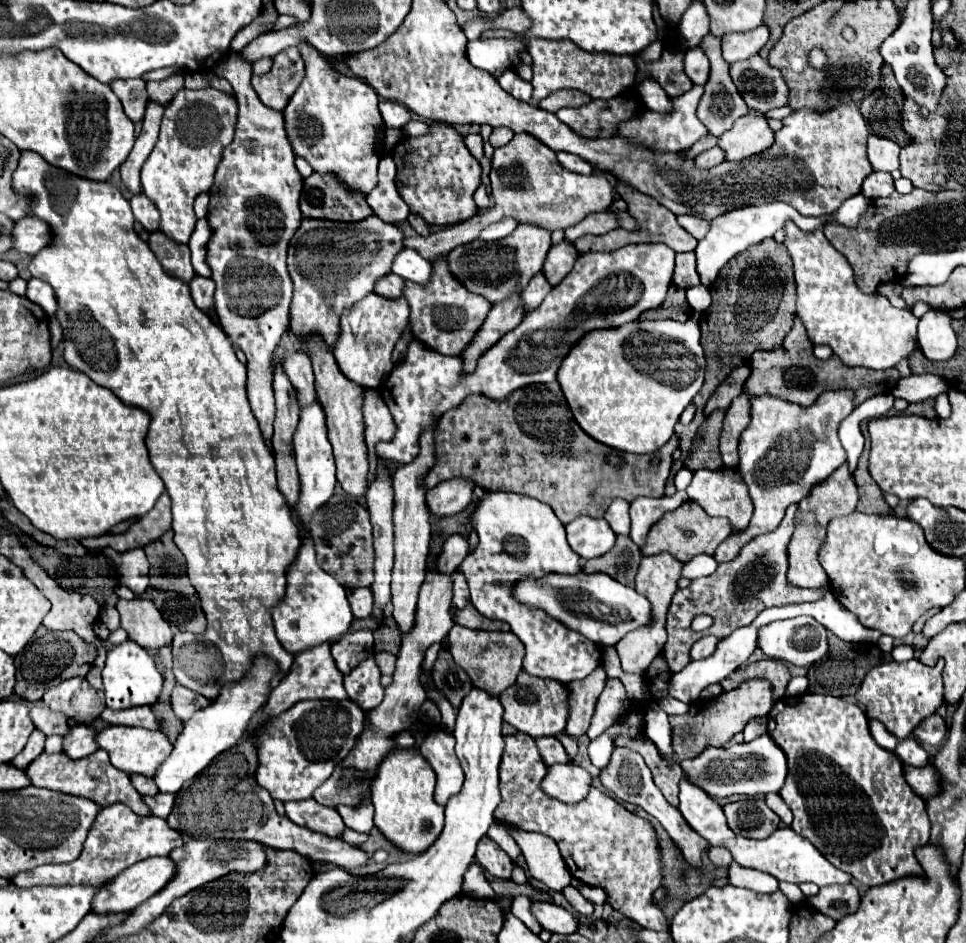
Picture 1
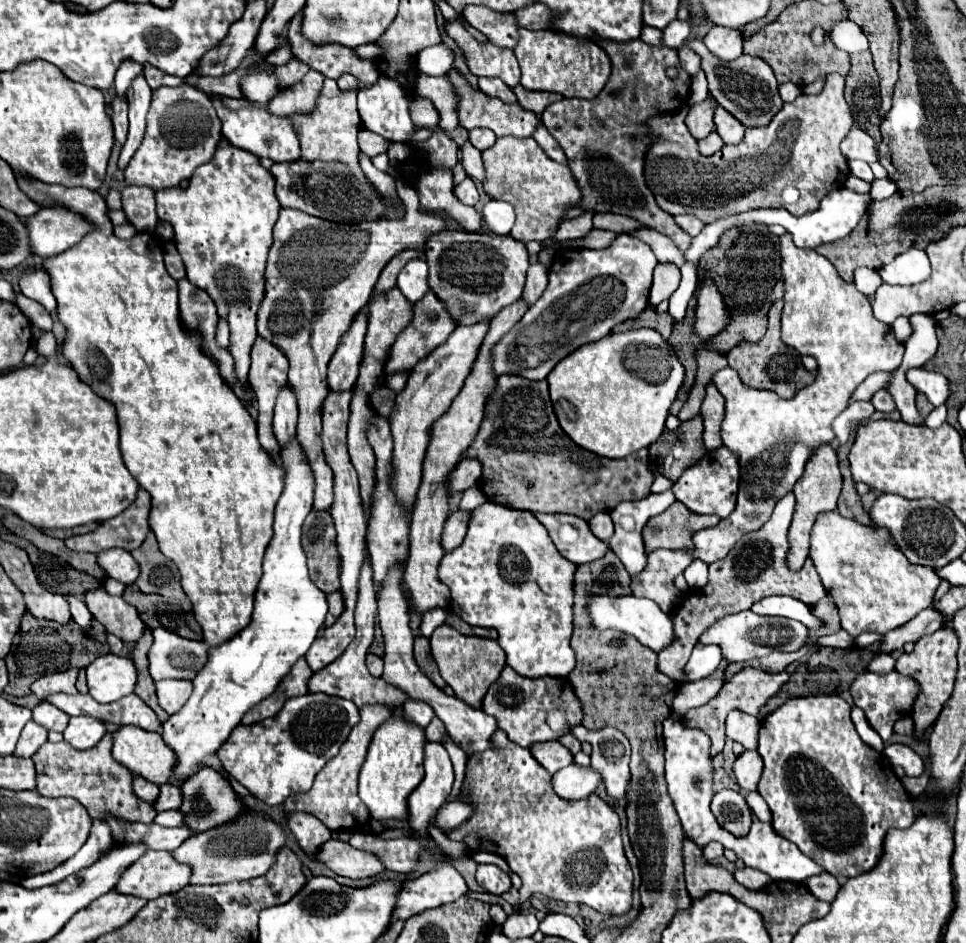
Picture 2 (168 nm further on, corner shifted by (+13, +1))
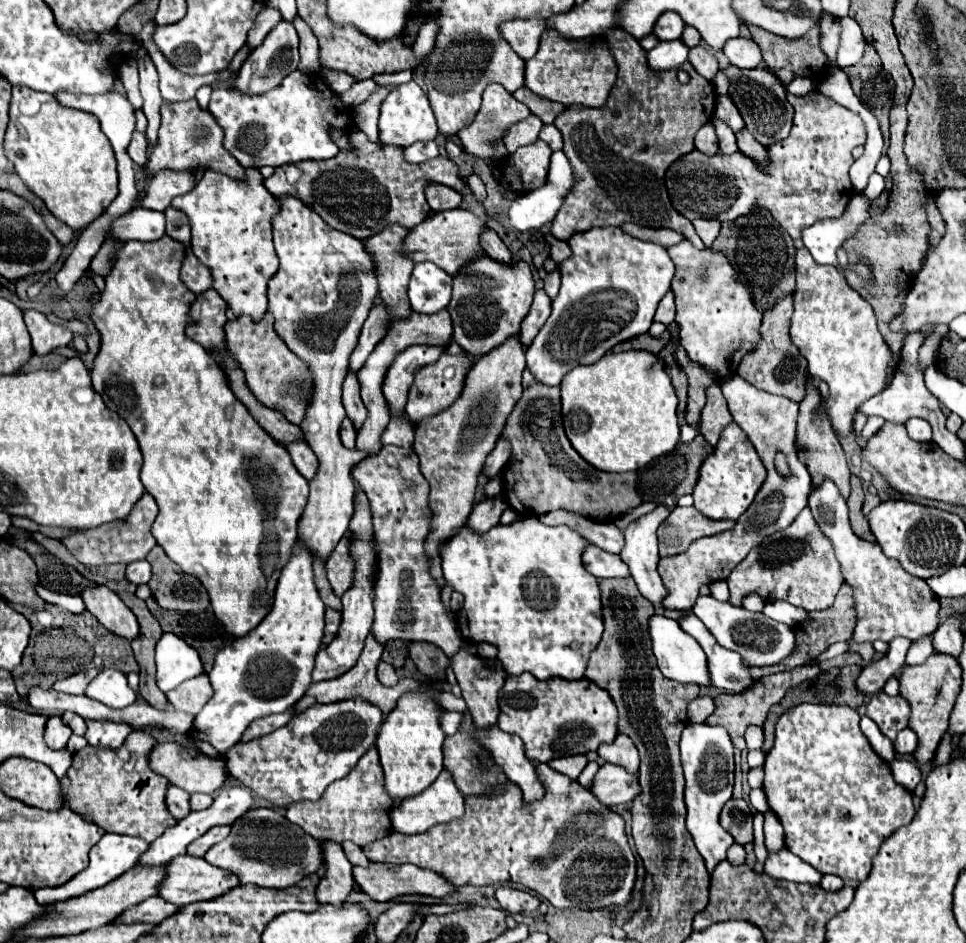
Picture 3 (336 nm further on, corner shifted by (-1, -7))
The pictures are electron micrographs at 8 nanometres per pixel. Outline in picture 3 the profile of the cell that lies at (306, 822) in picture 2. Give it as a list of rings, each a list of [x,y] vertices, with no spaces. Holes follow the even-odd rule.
[[[324,843],[322,853],[324,853],[324,861],[326,861],[326,875],[318,883],[316,899],[318,899],[318,903],[340,905],[346,901],[346,897],[354,889],[352,865],[348,863],[346,855],[342,853],[340,845],[336,845],[336,843]]]

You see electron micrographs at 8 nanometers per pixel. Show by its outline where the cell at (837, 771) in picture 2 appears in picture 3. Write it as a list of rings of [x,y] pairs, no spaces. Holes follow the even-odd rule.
[[[798,705],[784,713],[774,731],[774,747],[764,763],[764,793],[770,809],[786,833],[786,849],[804,859],[822,875],[838,875],[844,881],[864,881],[872,869],[872,857],[882,841],[908,825],[916,813],[912,793],[894,783],[890,767],[882,761],[858,727],[860,715],[846,705]]]

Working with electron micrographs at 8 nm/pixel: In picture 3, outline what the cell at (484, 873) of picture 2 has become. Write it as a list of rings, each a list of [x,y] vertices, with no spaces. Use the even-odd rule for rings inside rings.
[[[498,887],[496,899],[500,907],[508,913],[520,913],[520,911],[534,911],[540,907],[540,899],[528,891],[514,889],[514,887]]]

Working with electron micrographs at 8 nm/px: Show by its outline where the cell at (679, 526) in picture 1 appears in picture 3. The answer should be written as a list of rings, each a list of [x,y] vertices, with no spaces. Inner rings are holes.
[[[676,507],[670,511],[670,515],[664,519],[664,523],[658,529],[658,541],[660,541],[660,555],[678,555],[688,549],[688,545],[700,537],[716,535],[726,529],[732,529],[736,521],[714,521],[704,517],[694,507]]]

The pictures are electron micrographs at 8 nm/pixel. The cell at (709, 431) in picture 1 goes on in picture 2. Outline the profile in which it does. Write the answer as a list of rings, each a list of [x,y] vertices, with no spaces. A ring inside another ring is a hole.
[[[698,415],[686,423],[680,423],[676,431],[662,433],[660,441],[650,447],[650,459],[658,461],[660,473],[676,481],[684,469],[696,465],[706,455],[706,447],[702,445],[702,429],[702,417]]]

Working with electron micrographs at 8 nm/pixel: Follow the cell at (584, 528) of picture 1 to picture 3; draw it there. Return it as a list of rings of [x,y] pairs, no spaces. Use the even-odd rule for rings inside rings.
[[[590,545],[584,551],[584,567],[598,579],[622,579],[628,577],[628,565],[618,555],[604,553],[600,547]]]

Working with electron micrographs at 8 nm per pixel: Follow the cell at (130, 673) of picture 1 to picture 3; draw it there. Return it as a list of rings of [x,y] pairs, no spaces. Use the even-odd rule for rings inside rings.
[[[102,669],[84,691],[86,697],[100,701],[112,709],[128,707],[136,701],[136,691],[128,687],[126,675],[116,669]]]

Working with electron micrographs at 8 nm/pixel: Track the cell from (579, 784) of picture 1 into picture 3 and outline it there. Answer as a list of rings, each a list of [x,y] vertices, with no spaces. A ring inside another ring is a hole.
[[[604,763],[594,777],[594,785],[590,791],[598,797],[602,805],[612,807],[612,805],[628,803],[636,795],[640,795],[640,783],[638,783],[638,775],[628,773],[624,767]]]

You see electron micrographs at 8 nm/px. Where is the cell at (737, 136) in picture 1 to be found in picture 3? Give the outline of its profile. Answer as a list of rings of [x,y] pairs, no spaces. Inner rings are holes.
[[[720,95],[716,99],[716,109],[714,109],[714,117],[722,119],[724,123],[728,123],[732,127],[732,131],[740,131],[744,129],[744,121],[734,105],[734,101],[728,95]]]

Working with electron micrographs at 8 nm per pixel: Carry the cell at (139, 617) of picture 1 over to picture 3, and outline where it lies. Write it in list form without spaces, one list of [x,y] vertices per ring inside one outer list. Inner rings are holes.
[[[106,585],[88,587],[80,593],[86,611],[90,611],[110,633],[124,637],[128,641],[136,639],[140,633],[140,625],[134,613],[124,605],[124,601]]]

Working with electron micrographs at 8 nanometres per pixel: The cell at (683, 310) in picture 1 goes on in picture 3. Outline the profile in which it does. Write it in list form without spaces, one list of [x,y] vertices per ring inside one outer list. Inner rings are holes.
[[[664,331],[660,337],[652,337],[652,335],[644,333],[644,335],[640,335],[640,337],[636,337],[632,341],[632,349],[644,349],[648,353],[658,353],[668,341],[670,341],[670,333],[668,331]]]

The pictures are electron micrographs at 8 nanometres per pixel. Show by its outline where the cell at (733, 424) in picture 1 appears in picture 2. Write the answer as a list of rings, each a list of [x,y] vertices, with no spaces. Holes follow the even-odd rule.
[[[714,385],[706,387],[706,399],[702,403],[702,417],[704,417],[704,445],[708,451],[720,449],[724,443],[720,439],[720,425],[726,415],[726,399]]]

